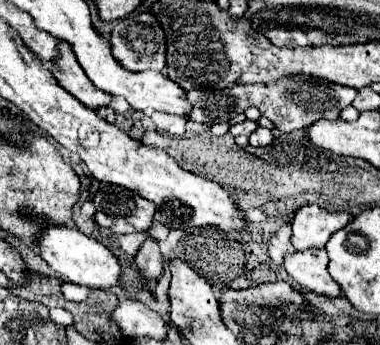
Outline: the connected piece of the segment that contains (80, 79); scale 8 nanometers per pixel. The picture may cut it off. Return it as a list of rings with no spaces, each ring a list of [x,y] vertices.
[[[63,41],[59,43],[59,59],[53,63],[51,73],[55,75],[59,85],[67,89],[73,97],[77,97],[85,107],[99,109],[99,107],[107,107],[113,101],[113,95],[103,93],[95,89],[93,83],[89,83],[85,71],[79,67],[75,59],[75,53]]]

